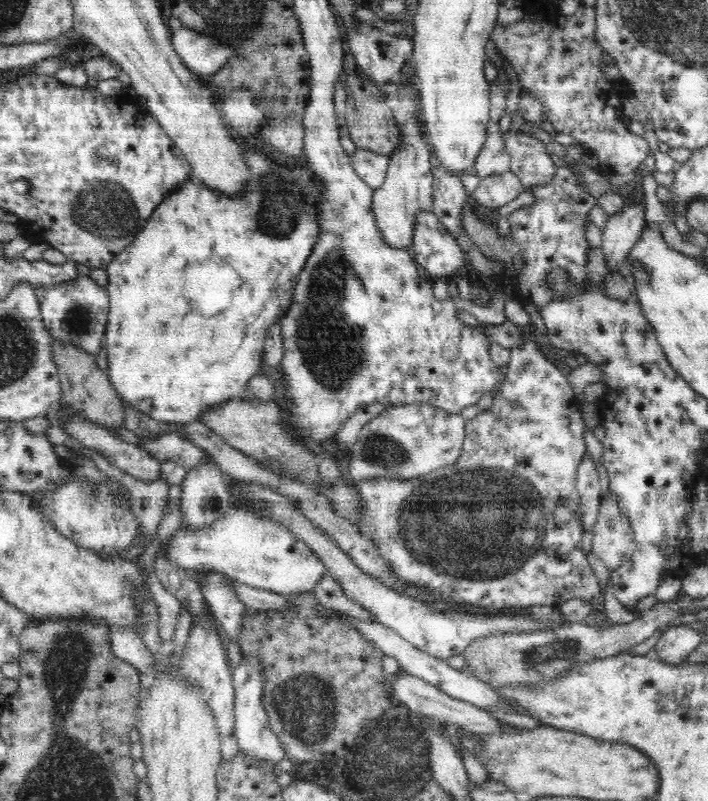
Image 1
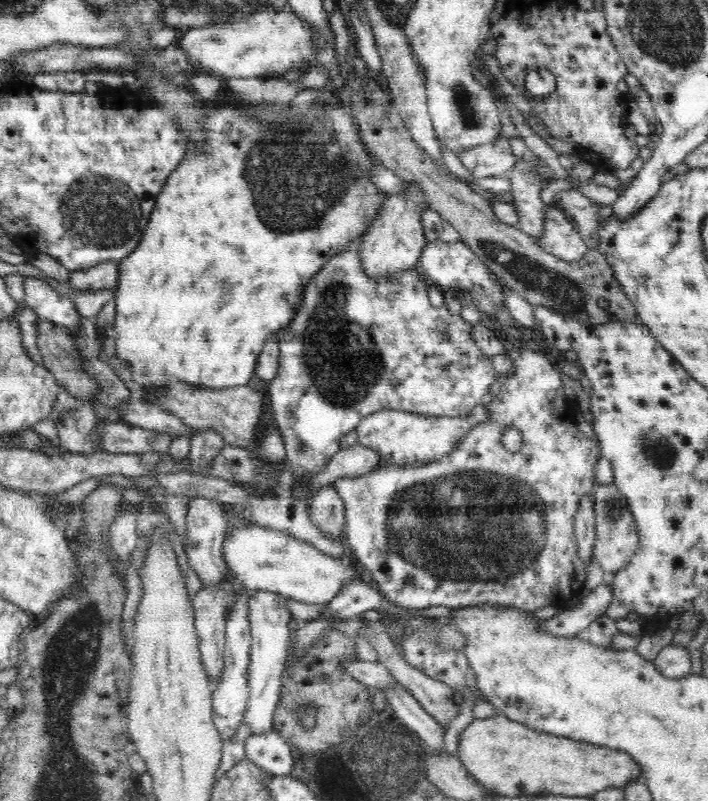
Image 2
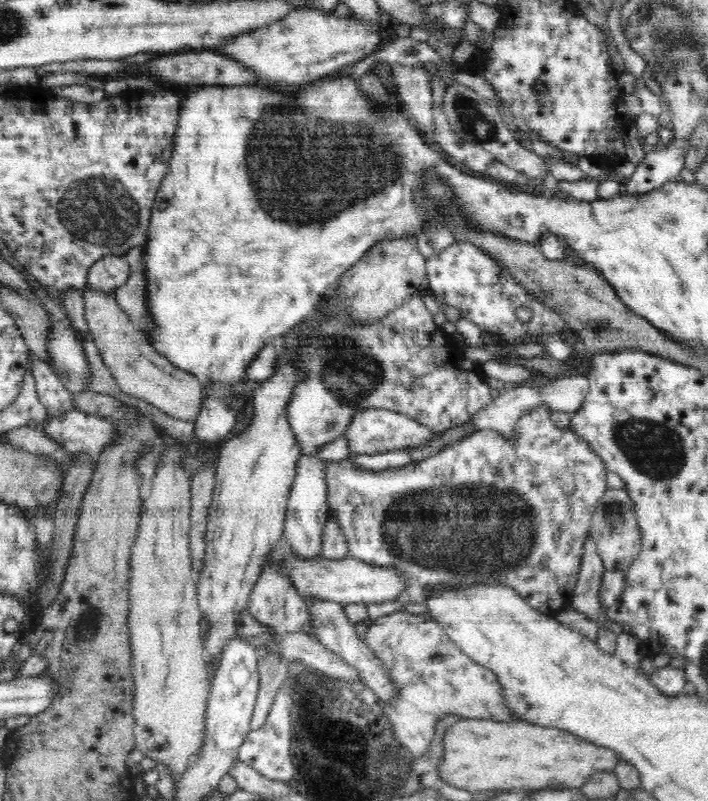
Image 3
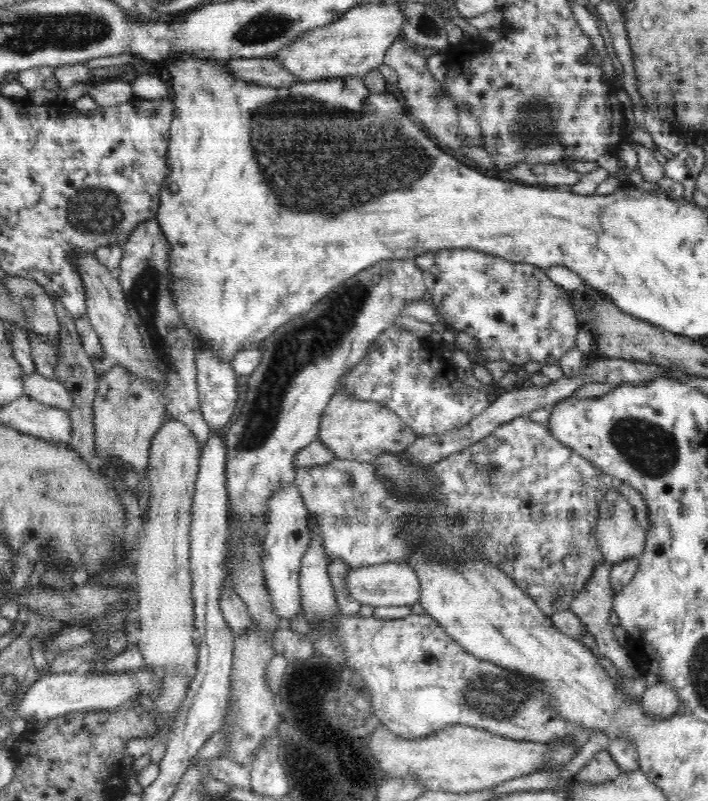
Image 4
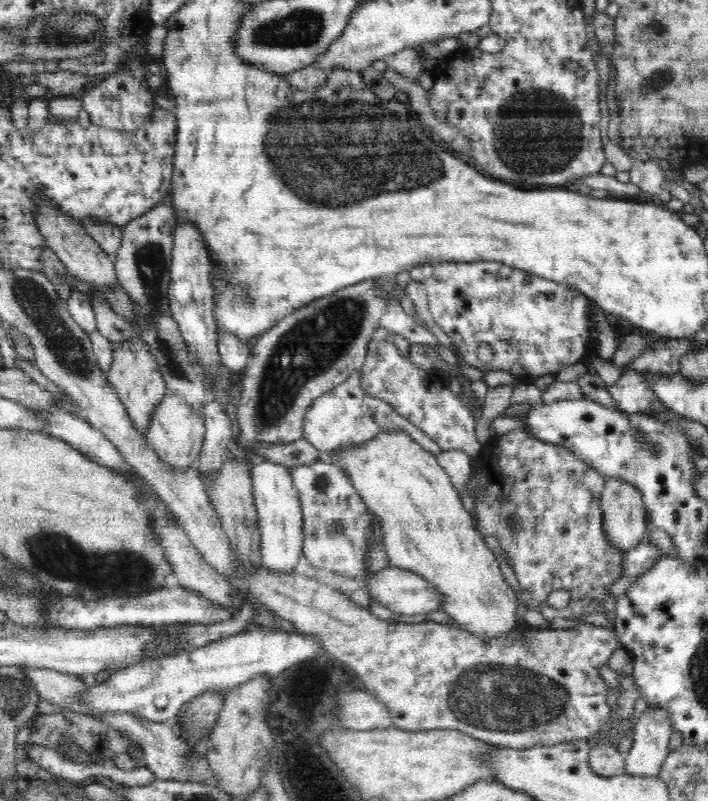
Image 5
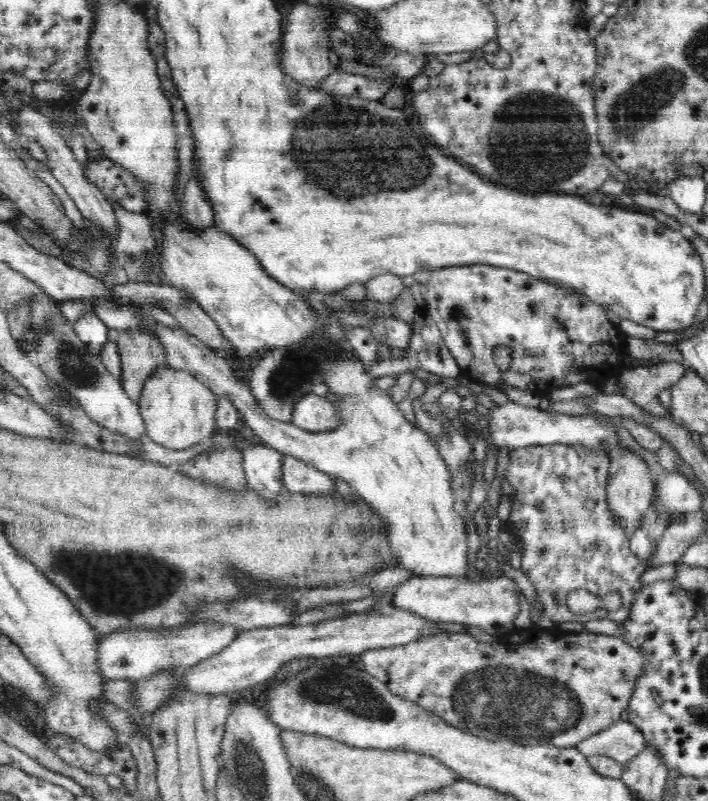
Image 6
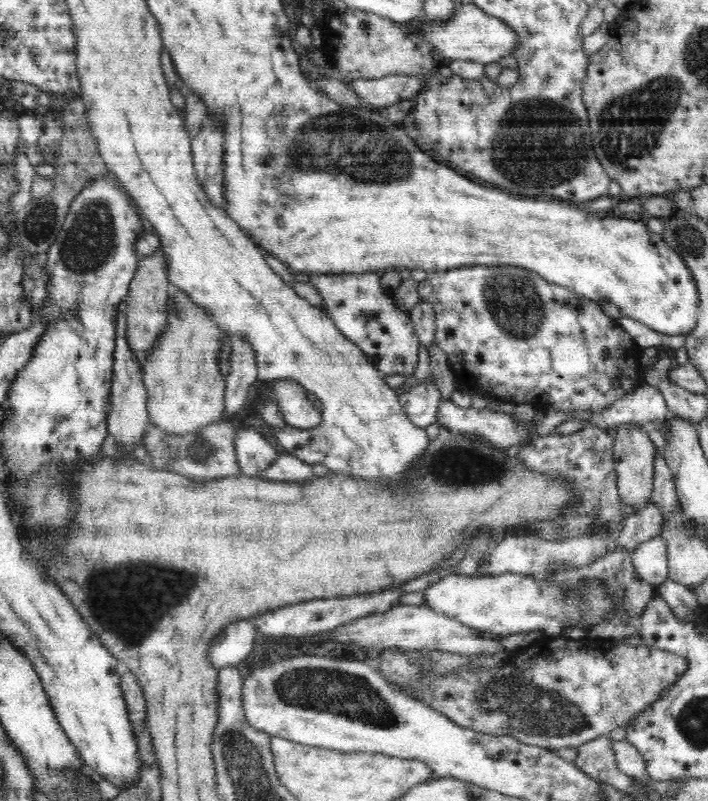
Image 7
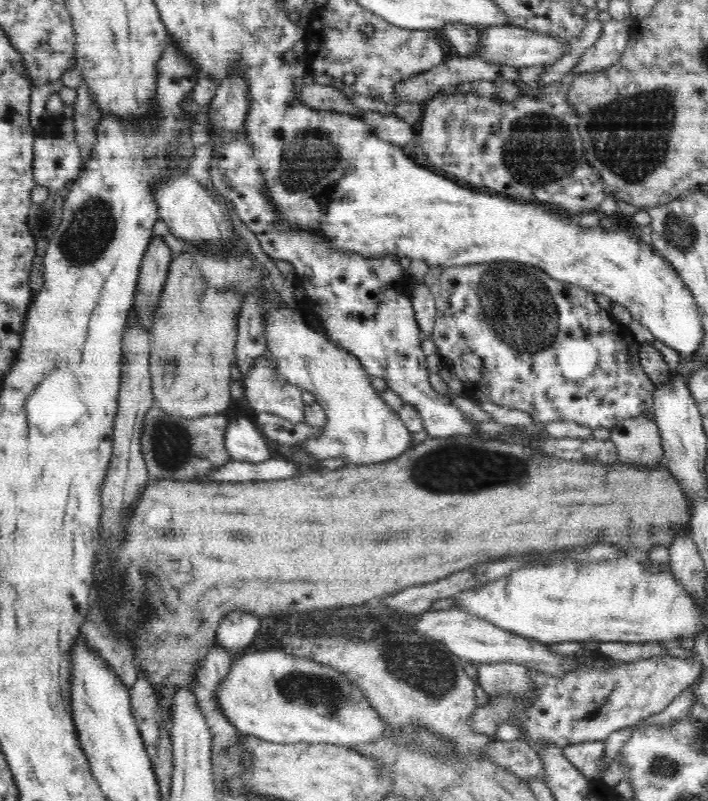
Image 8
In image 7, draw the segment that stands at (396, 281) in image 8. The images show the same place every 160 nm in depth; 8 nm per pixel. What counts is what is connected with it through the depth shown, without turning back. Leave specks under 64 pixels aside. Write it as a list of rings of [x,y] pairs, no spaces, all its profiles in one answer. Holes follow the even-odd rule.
[[[380,274],[366,275],[311,275],[311,284],[323,297],[323,310],[334,325],[356,346],[382,376],[389,374],[413,375],[420,354],[420,341],[416,336],[408,311],[402,312],[394,304],[390,288],[380,286]],[[455,399],[453,400],[440,400],[439,408],[436,414],[436,422],[439,424],[440,429],[446,429],[450,433],[468,433],[470,435],[478,435],[480,437],[486,437],[492,446],[502,449],[508,449],[514,444],[520,444],[524,442],[532,428],[534,428],[534,422],[528,422],[527,424],[520,424],[511,414],[504,414],[500,410],[490,410],[489,407],[483,410],[477,410],[473,407],[459,408],[456,406]]]

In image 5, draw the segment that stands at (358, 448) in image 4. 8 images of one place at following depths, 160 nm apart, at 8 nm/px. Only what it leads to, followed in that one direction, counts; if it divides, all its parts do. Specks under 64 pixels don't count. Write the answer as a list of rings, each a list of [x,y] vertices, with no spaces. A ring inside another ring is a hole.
[[[361,368],[356,370],[344,383],[322,394],[312,402],[312,407],[304,416],[303,438],[312,443],[322,454],[330,456],[338,454],[342,448],[360,446],[370,442],[380,432],[407,432],[414,442],[424,450],[435,455],[443,450],[423,430],[414,426],[407,418],[394,411],[394,408],[385,400],[367,395],[361,387]]]

